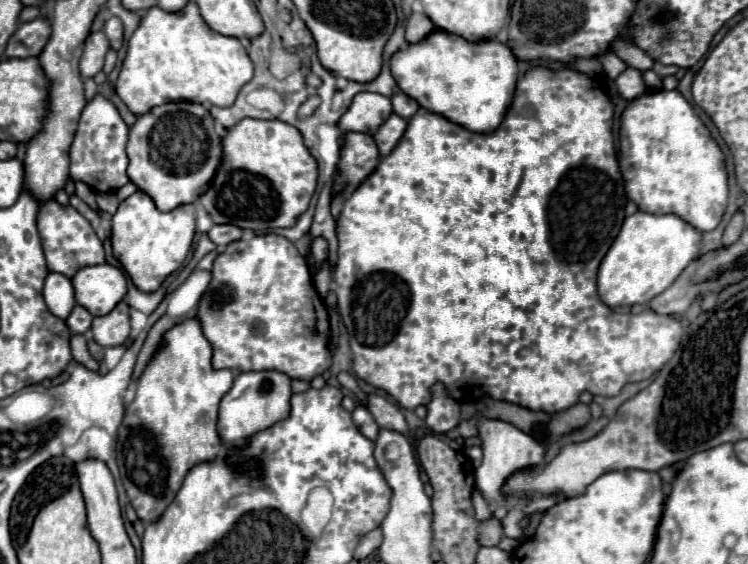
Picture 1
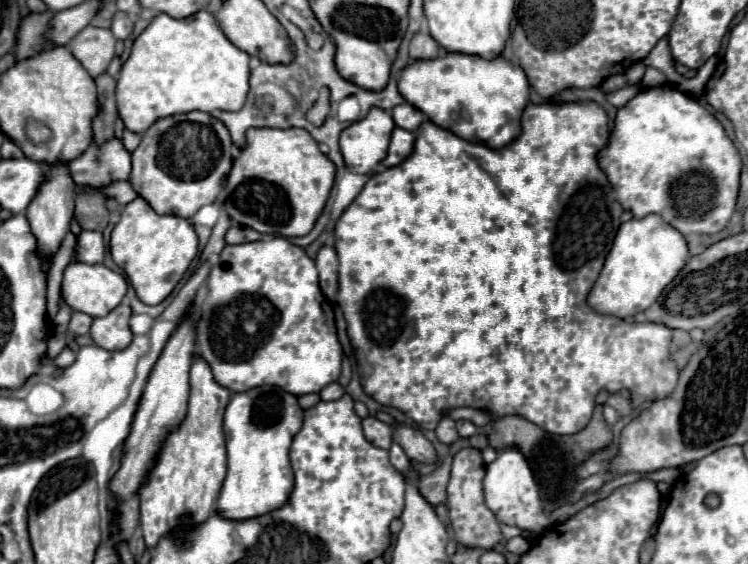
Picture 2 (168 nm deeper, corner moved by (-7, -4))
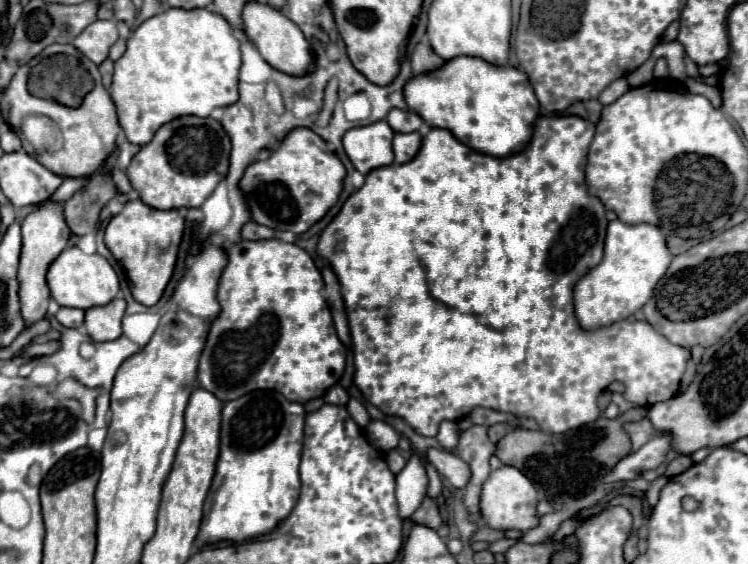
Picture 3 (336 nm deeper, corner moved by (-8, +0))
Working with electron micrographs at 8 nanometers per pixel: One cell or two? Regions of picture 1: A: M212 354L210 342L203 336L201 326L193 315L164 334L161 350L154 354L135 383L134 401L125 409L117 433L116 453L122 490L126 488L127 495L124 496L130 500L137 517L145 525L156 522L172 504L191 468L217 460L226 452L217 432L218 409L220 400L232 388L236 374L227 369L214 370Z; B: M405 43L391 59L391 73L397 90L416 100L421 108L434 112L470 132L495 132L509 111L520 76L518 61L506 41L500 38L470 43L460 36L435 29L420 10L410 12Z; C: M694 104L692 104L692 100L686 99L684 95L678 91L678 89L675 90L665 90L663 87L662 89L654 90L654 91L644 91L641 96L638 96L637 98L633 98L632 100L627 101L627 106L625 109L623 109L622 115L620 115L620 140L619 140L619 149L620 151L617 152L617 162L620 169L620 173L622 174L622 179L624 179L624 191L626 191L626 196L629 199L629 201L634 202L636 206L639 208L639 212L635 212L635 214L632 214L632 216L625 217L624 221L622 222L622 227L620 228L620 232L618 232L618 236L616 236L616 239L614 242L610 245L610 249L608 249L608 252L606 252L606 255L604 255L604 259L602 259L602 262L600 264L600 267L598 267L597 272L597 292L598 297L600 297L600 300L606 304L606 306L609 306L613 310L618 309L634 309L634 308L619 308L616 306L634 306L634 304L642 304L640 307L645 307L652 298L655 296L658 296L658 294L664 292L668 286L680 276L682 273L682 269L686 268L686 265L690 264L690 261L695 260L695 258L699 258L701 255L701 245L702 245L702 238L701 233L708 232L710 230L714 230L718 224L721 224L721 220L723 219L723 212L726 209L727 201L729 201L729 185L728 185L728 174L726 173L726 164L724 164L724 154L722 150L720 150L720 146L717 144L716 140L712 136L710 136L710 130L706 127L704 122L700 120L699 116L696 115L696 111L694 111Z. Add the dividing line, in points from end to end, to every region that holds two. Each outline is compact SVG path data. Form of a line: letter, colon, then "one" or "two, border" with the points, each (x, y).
A: one
B: two, border (435, 31), (432, 31), (420, 42), (406, 45)
C: two, border (639, 211), (657, 214), (673, 213), (695, 227), (700, 233)

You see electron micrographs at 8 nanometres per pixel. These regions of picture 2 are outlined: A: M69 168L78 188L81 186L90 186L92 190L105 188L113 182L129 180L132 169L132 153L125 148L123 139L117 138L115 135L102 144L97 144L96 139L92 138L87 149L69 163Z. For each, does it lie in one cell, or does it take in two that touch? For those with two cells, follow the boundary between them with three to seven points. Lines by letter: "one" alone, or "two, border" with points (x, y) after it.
A: one

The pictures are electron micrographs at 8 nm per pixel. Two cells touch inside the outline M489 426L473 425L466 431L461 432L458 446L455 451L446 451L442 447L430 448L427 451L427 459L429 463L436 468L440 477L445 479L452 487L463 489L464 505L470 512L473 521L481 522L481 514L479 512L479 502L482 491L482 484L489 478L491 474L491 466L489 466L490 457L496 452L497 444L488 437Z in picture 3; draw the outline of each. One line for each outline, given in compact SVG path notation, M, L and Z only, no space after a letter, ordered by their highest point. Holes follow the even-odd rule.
M473 425L461 432L455 453L466 461L471 469L471 479L463 489L464 505L473 521L481 522L479 502L482 484L491 474L490 457L496 452L497 444L488 437L489 426Z
M442 447L430 448L427 451L429 463L436 468L440 477L445 479L452 487L464 489L471 479L471 469L466 461L457 453L446 451Z

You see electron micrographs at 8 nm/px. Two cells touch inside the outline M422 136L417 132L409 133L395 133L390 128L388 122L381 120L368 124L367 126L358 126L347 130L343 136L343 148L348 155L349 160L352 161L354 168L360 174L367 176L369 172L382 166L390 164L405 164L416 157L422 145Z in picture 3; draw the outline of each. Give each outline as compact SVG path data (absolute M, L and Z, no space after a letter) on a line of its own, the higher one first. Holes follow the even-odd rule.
M385 120L358 126L344 133L343 148L354 168L367 176L376 168L394 163L391 144L394 134Z
M417 132L395 133L391 141L394 163L405 164L416 157L422 145L422 136Z

